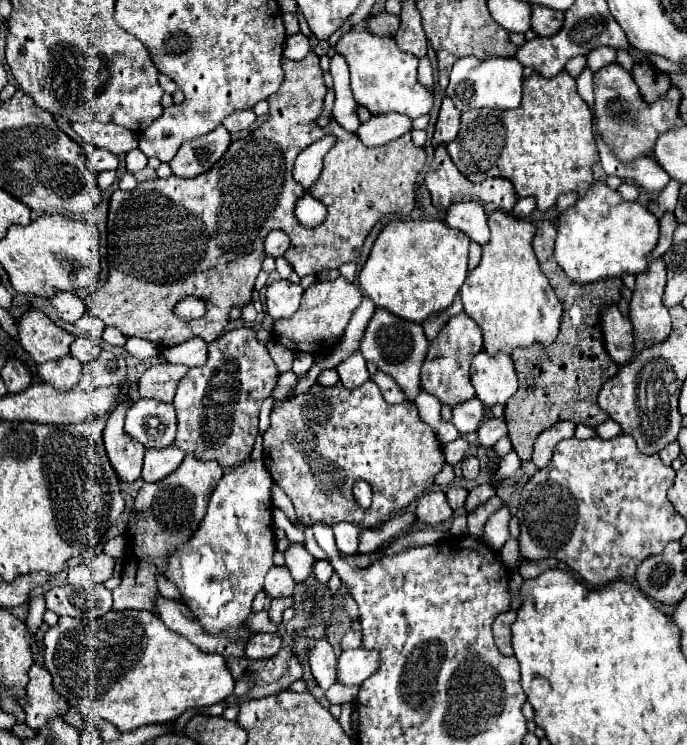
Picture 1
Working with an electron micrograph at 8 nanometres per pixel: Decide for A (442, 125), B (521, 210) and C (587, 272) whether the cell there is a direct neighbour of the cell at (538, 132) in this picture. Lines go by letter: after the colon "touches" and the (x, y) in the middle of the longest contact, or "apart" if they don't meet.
A: touches (458, 130)
B: touches (531, 197)
C: touches (588, 189)

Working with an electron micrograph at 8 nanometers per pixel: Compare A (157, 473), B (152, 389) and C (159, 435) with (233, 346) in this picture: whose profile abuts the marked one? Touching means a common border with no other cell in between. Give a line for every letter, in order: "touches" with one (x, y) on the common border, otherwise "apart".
A: touches (179, 448)
B: touches (177, 385)
C: touches (176, 422)

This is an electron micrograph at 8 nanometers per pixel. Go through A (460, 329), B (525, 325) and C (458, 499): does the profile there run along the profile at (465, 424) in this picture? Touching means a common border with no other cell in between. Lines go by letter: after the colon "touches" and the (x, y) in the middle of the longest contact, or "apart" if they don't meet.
A: touches (463, 402)
B: apart
C: apart

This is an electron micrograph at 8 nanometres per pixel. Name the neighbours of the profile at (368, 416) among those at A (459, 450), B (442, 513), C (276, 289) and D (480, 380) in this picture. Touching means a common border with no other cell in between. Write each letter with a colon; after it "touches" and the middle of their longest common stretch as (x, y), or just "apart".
A: touches (444, 454)
B: touches (423, 492)
C: apart
D: apart

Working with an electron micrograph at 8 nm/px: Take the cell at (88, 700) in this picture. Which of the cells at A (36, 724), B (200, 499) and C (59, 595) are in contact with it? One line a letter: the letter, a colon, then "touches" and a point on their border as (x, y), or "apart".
A: touches (54, 686)
B: touches (136, 610)
C: touches (85, 618)

